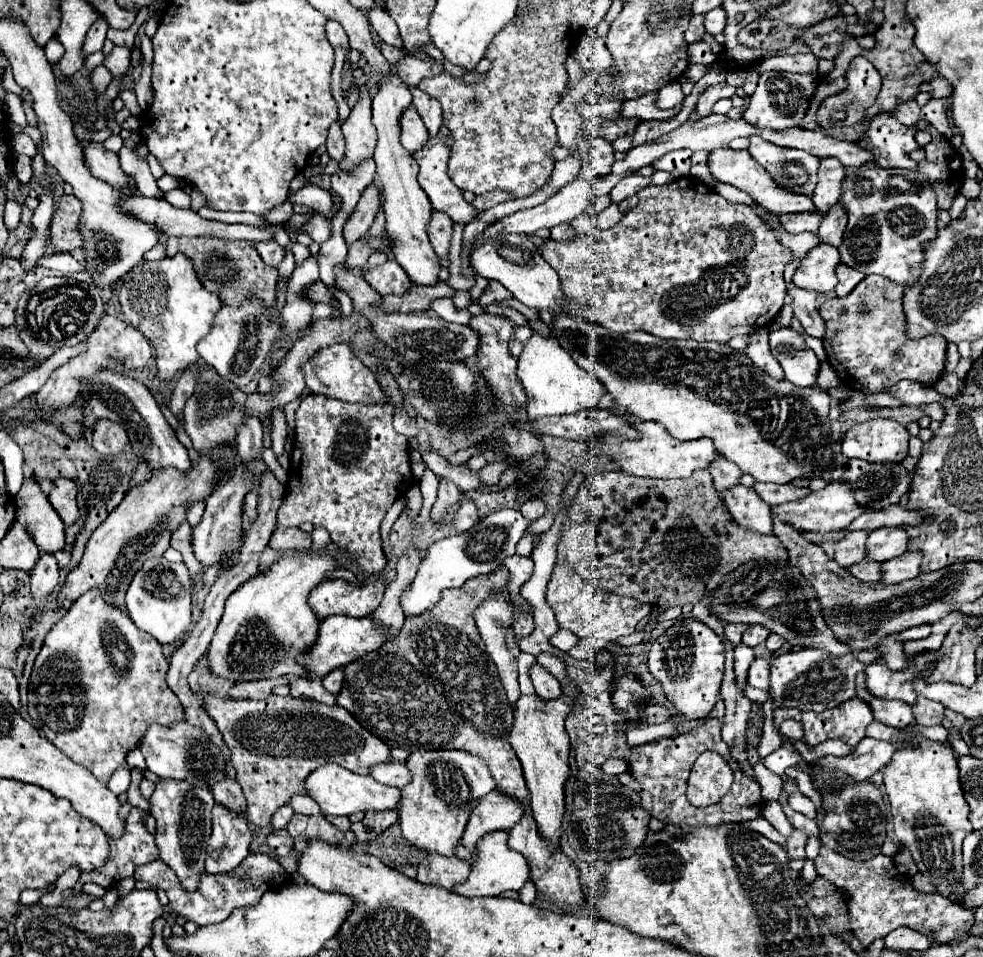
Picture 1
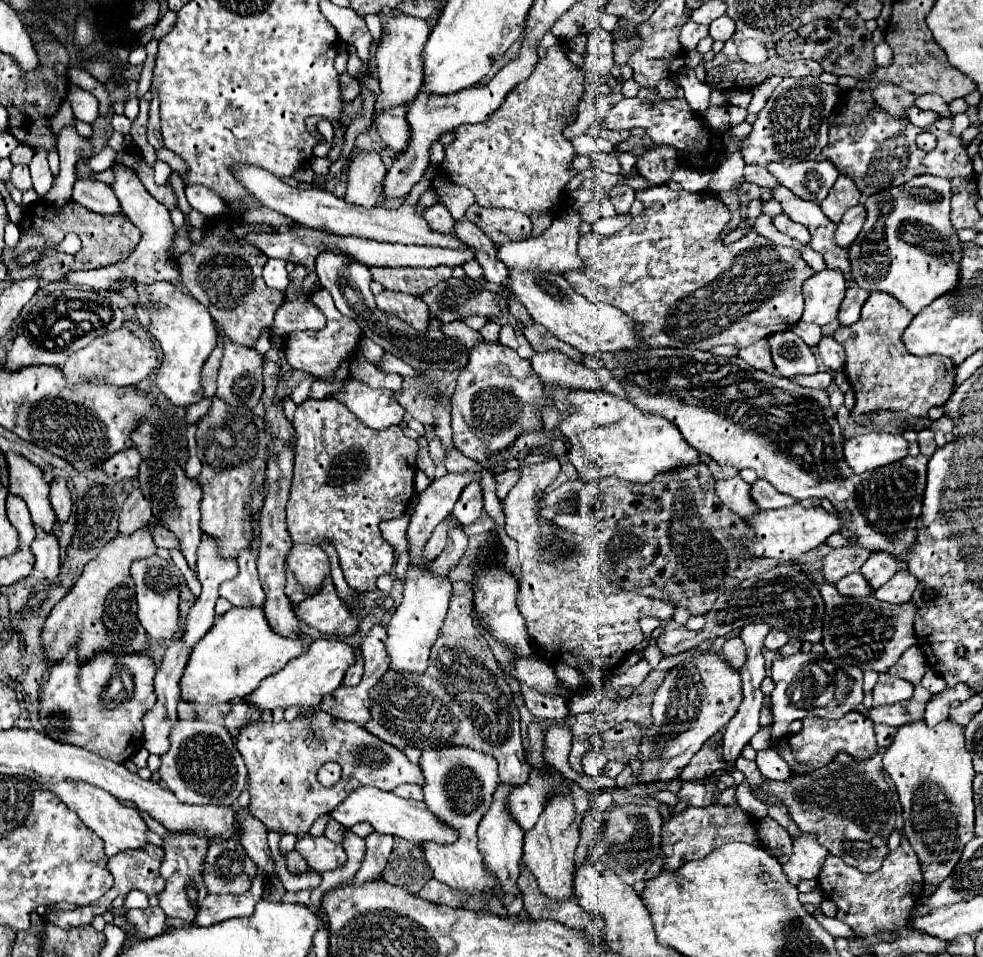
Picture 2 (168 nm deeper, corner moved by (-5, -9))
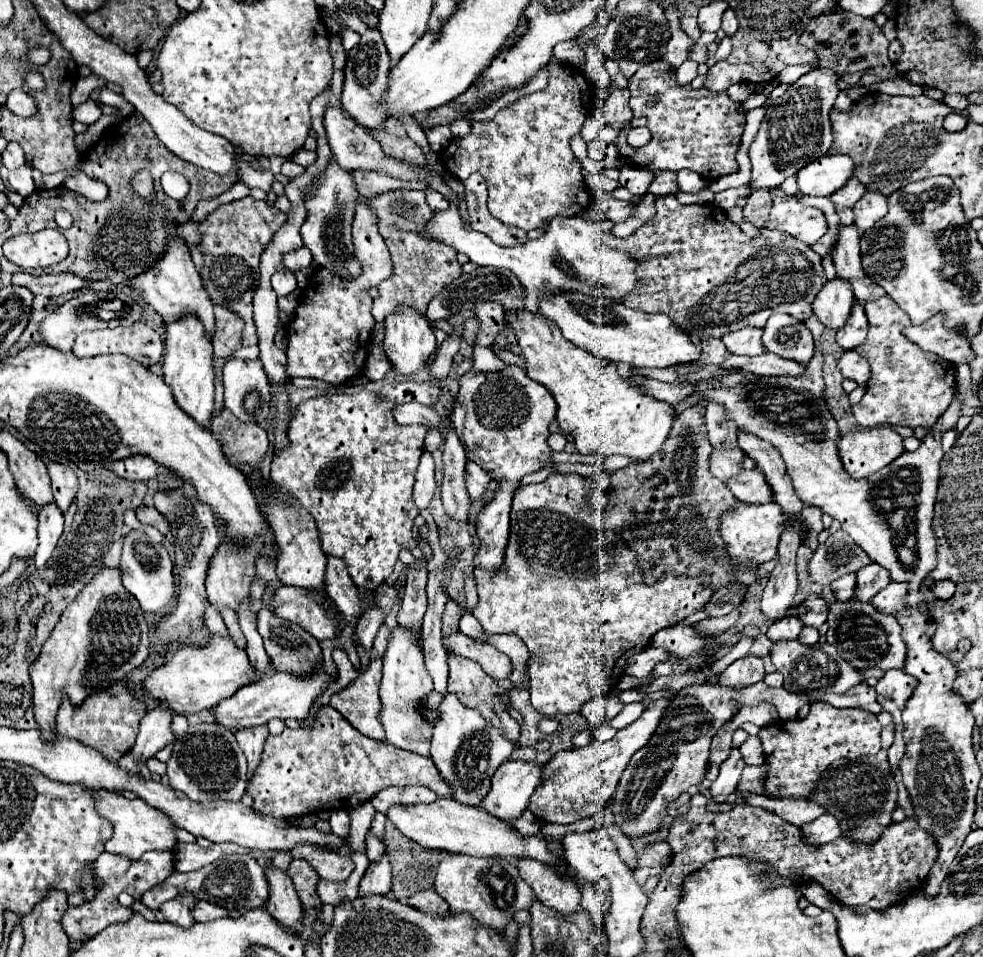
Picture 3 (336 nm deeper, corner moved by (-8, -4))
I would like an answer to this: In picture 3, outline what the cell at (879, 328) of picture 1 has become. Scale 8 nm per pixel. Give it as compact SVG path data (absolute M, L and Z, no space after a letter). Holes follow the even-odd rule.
M883 295L879 299L865 303L865 313L869 319L869 335L855 351L869 361L871 377L867 383L867 393L863 399L851 407L855 419L863 427L875 425L905 425L905 427L925 427L931 429L943 411L949 407L955 395L955 367L945 359L921 351L911 343L901 331L911 323L907 313L899 305Z

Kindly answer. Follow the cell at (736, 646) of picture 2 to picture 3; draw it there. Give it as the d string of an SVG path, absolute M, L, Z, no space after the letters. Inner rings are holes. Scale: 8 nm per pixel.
M745 655L737 661L733 661L721 675L719 681L723 681L727 687L747 687L765 677L763 661L755 655Z

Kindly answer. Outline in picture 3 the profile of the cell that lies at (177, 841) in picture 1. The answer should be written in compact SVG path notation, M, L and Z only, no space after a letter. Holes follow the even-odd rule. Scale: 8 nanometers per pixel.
M185 891L185 893L177 895L175 899L163 903L159 911L163 913L163 917L165 917L169 923L175 923L175 925L179 925L179 927L191 927L191 925L195 923L191 911L193 911L193 907L195 907L197 901L199 901L199 899L197 899L193 893Z

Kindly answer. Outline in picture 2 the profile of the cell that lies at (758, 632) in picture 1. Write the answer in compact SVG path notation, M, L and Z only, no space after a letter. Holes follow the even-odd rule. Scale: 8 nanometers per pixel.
M774 628L774 630L770 630L770 634L766 636L764 646L766 646L768 650L780 650L788 640L790 640L790 638L788 638L786 632L780 632L780 630Z

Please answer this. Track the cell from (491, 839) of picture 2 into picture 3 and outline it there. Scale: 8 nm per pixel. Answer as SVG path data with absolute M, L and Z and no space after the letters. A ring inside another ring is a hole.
M511 759L495 771L491 779L491 791L483 799L481 807L489 815L513 825L513 821L519 819L527 809L529 797L539 781L541 767L537 763Z

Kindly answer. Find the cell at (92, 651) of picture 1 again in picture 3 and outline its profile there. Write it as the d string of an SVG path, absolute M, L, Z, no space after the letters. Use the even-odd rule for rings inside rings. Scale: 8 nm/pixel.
M121 679L115 685L89 695L81 705L73 705L69 697L63 695L59 713L57 713L57 735L79 739L81 743L87 743L89 747L103 751L107 759L119 761L135 745L139 721L143 719L145 713L147 713L145 699L139 699L135 691L129 687L129 683Z

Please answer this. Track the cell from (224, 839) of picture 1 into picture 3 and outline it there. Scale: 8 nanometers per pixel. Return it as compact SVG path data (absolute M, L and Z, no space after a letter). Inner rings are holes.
M229 855L223 857L207 867L201 867L193 873L179 873L175 871L171 877L167 877L163 883L159 883L157 887L153 887L151 891L143 893L141 903L145 907L149 907L151 911L159 911L159 907L177 897L183 891L193 891L195 895L199 895L199 899L207 899L215 905L221 905L229 911L229 917L239 917L243 911L251 909L251 907L263 907L269 895L267 889L267 879L265 879L265 871L263 867L255 861L253 855Z

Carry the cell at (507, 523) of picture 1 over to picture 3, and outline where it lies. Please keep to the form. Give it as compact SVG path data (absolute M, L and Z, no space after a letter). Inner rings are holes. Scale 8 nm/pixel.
M397 625L393 629L393 635L389 639L387 651L383 655L383 681L381 681L381 723L387 733L387 743L407 749L417 755L429 757L429 745L431 745L431 725L419 715L419 703L423 695L427 695L433 689L431 675L425 667L423 647L421 641L415 637L413 631L407 631L407 627Z

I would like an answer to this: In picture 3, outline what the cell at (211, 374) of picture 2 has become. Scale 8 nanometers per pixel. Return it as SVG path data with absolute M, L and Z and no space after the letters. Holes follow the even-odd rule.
M215 307L215 331L213 331L215 359L229 359L241 347L241 327L243 323L239 323L239 319L231 315L231 311Z

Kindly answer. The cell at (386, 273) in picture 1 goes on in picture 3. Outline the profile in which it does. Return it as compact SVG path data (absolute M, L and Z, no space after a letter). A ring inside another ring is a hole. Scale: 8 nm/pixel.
M397 307L395 313L387 315L385 319L385 353L389 357L389 361L393 363L393 369L397 375L409 375L413 371L417 371L435 351L435 335L433 335L433 327L429 325L427 317L421 315L419 311L415 311L413 307Z

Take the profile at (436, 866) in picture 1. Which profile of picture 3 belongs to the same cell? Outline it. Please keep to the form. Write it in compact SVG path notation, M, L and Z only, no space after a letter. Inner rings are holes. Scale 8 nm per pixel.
M425 889L425 891L419 891L417 895L411 895L409 903L413 907L419 907L419 909L433 913L433 915L447 915L449 913L447 901L443 901L443 897L439 897L439 893L435 889Z

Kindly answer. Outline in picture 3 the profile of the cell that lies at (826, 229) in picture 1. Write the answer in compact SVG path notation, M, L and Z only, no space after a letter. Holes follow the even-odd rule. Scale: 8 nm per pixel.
M865 193L853 207L855 227L863 233L875 225L883 215L887 215L887 197L881 193Z

